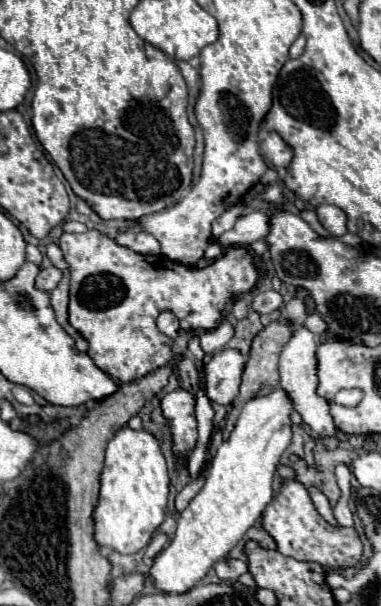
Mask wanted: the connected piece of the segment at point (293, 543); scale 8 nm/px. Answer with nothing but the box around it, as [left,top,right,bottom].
[261,479,363,569]

